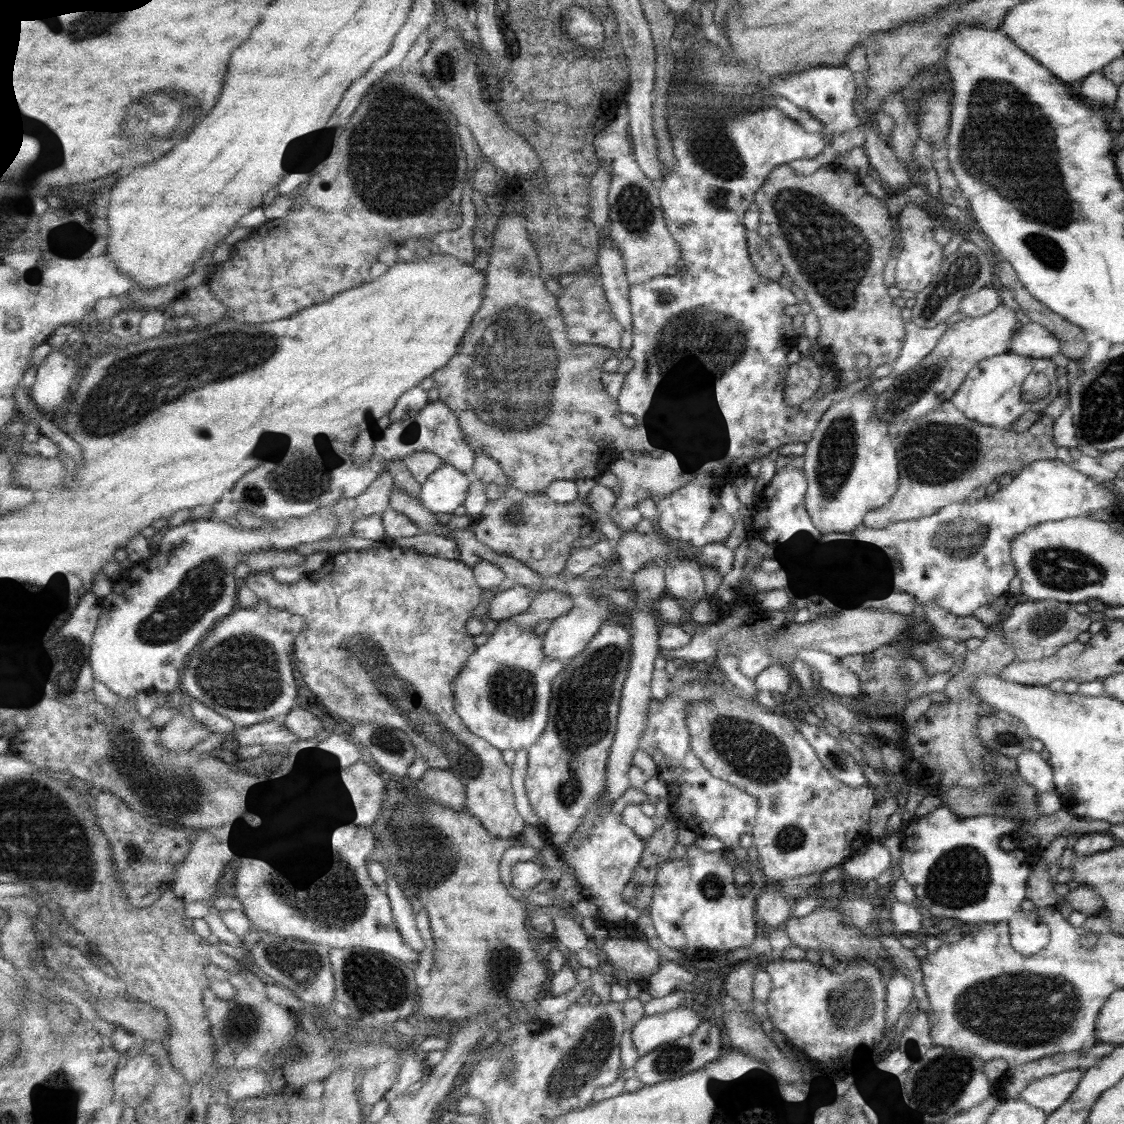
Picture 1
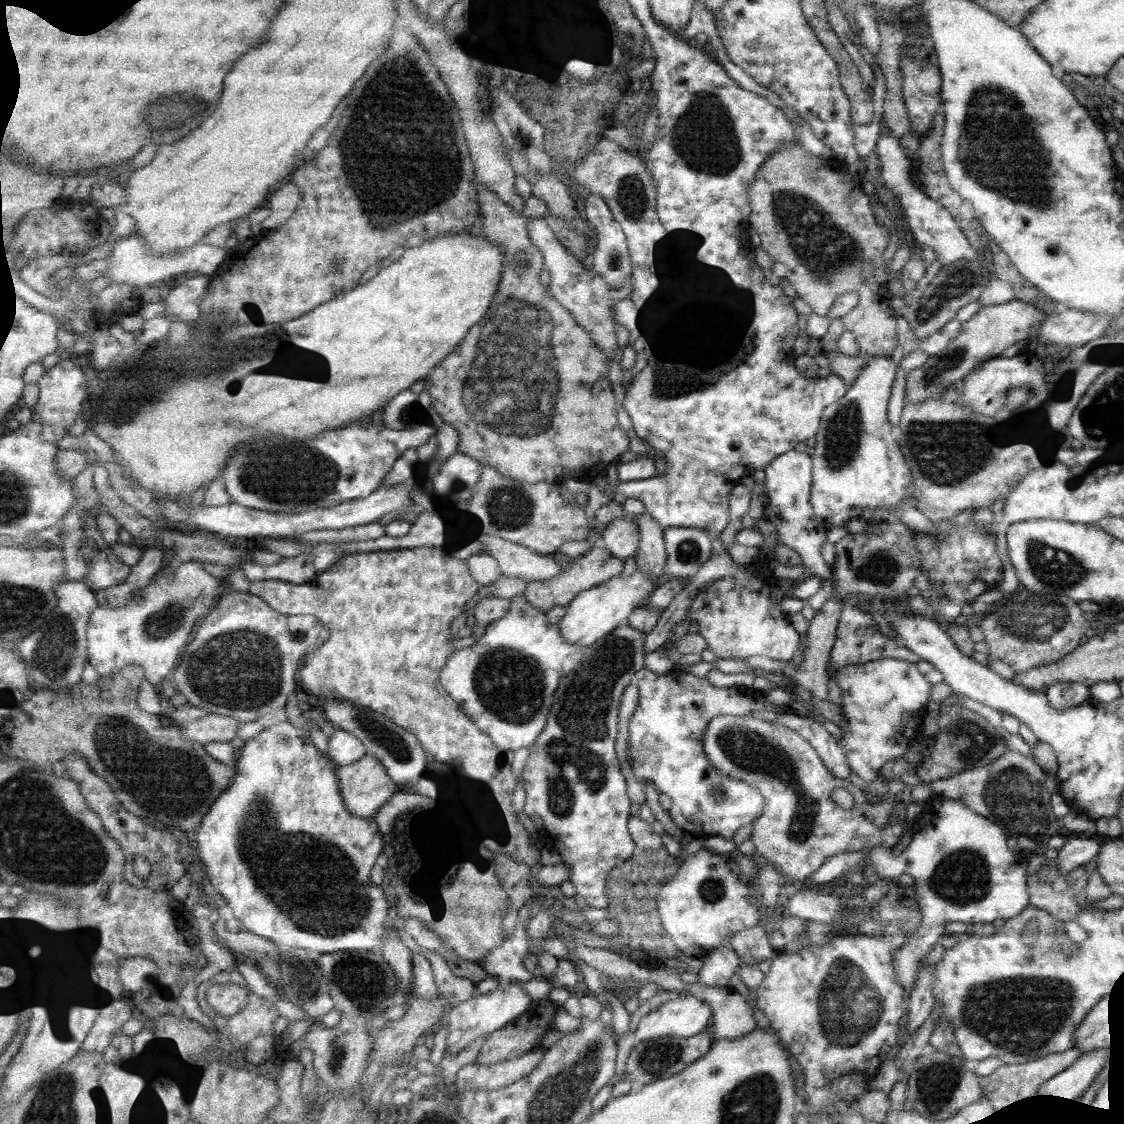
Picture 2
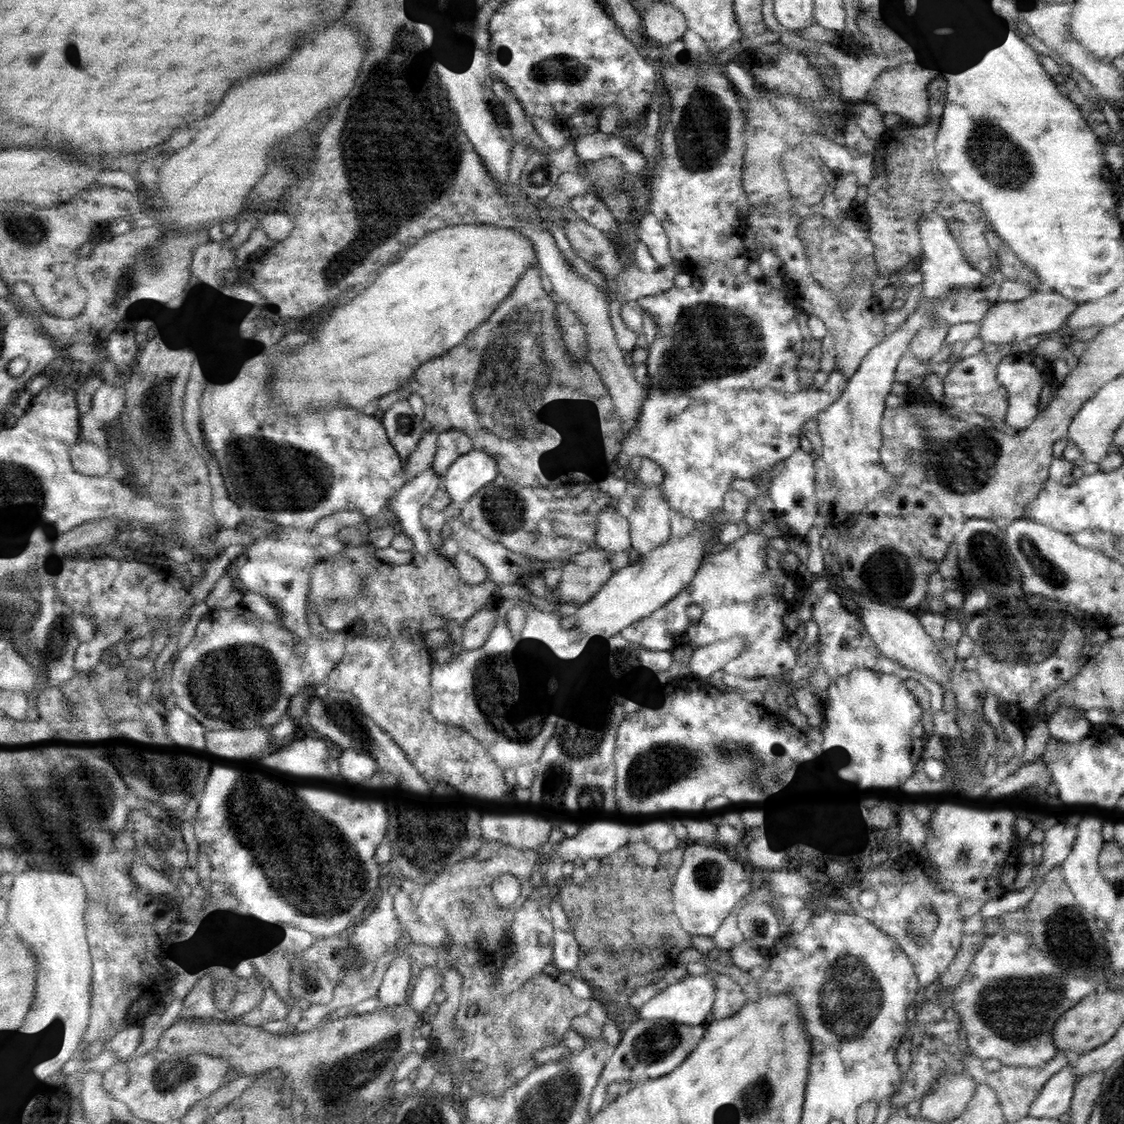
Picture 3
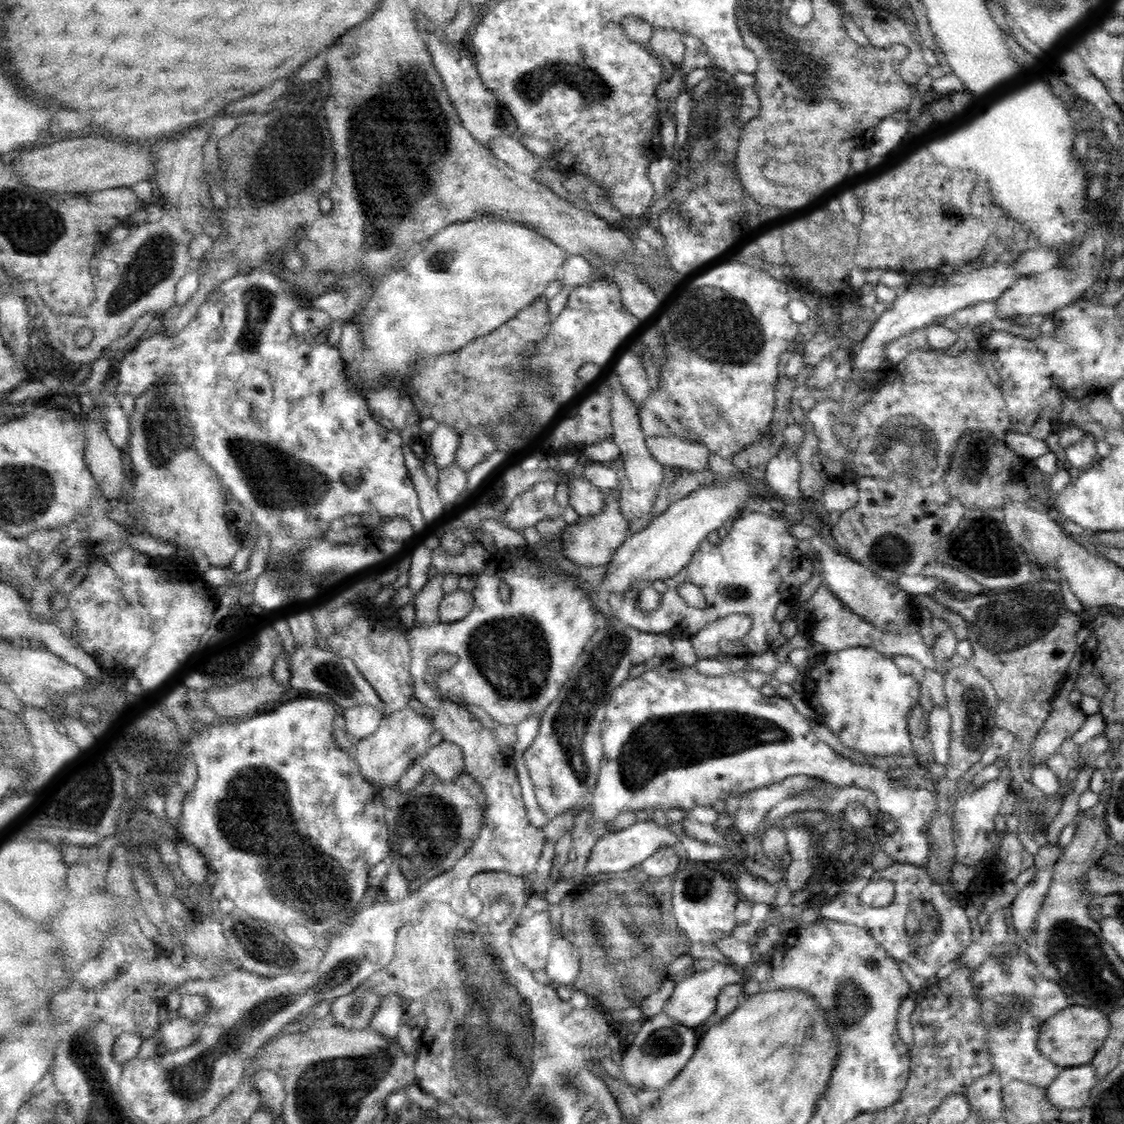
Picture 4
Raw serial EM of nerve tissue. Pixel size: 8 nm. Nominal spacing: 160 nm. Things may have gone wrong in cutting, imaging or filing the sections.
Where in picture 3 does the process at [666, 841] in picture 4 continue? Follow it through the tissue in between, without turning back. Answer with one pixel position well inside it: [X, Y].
[604, 836]

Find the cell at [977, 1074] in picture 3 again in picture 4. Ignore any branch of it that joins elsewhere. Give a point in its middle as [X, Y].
[1024, 1105]

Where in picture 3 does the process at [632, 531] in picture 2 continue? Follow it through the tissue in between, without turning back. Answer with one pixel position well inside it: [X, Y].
[615, 534]

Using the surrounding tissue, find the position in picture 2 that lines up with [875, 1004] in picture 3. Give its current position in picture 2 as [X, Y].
[875, 1012]

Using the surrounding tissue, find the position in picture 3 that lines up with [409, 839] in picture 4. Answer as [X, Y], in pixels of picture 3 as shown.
[416, 819]

